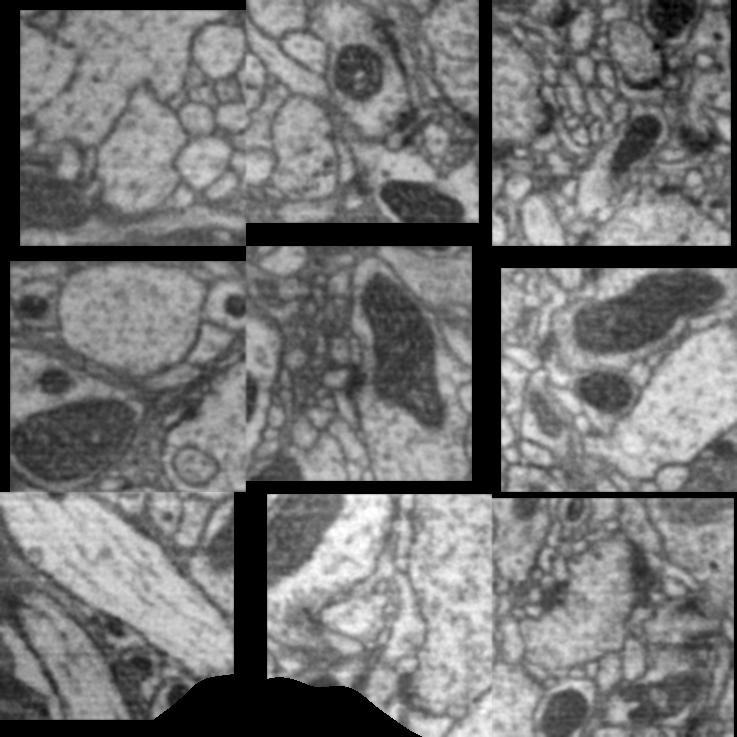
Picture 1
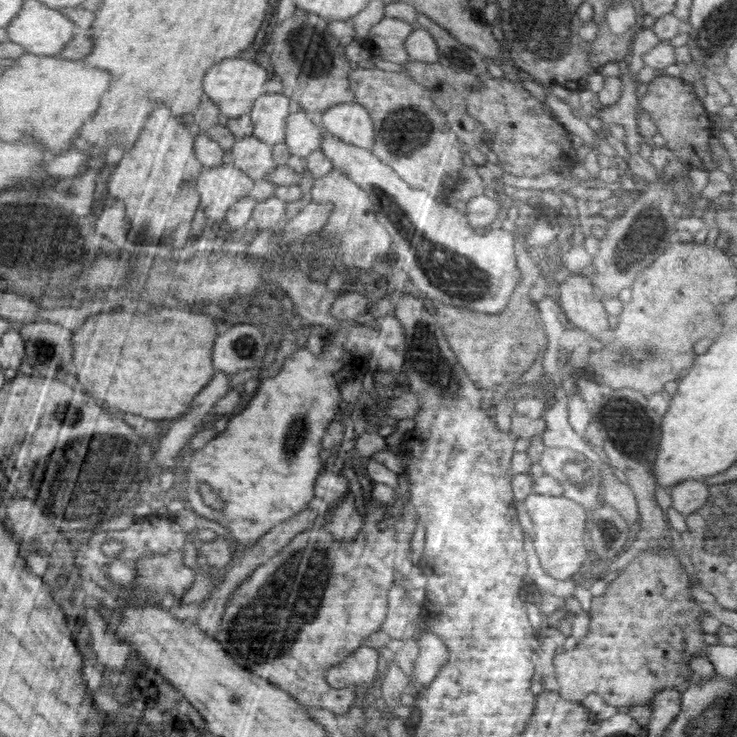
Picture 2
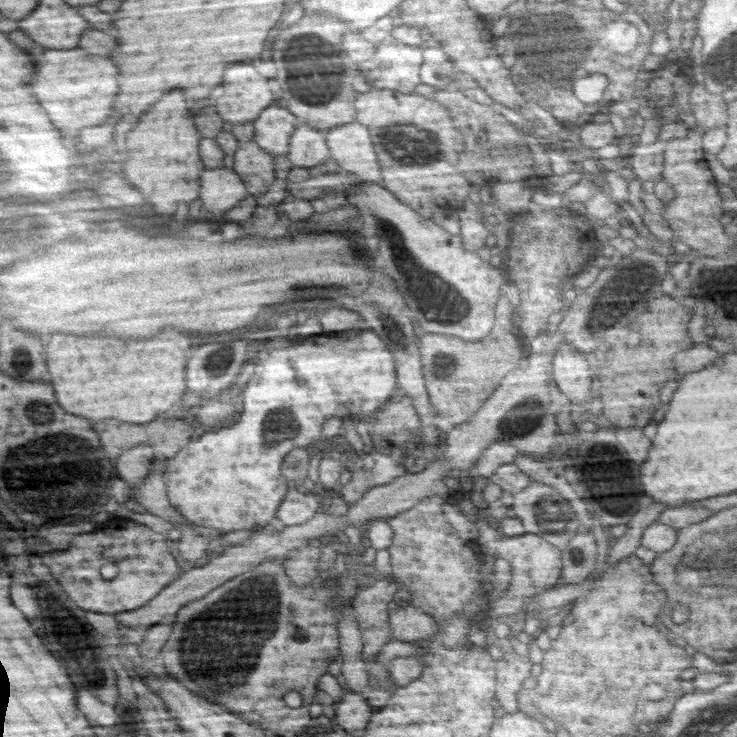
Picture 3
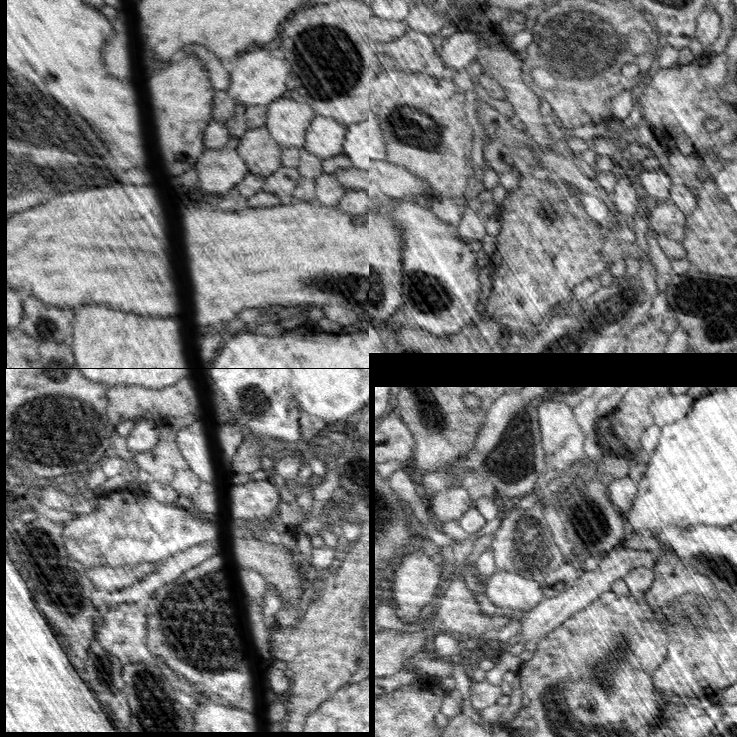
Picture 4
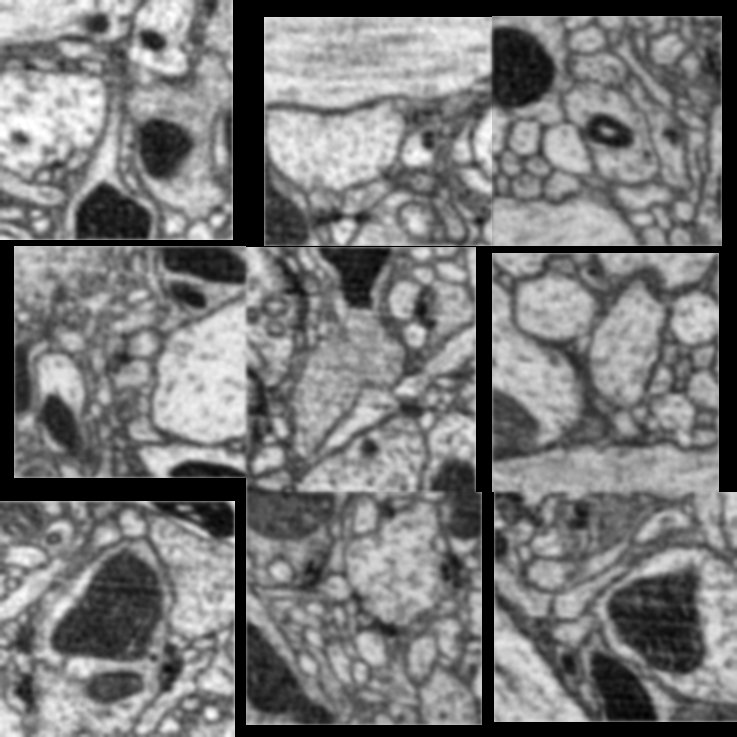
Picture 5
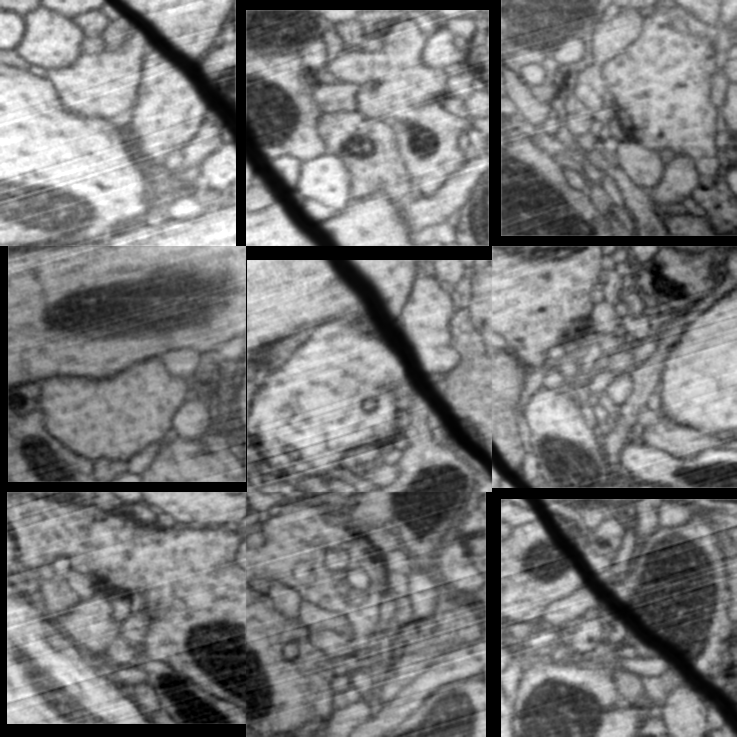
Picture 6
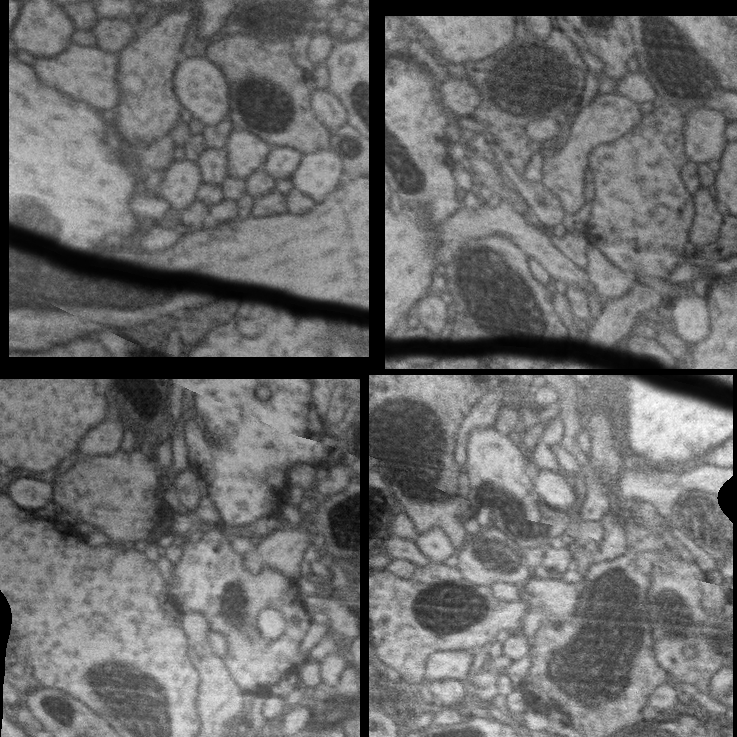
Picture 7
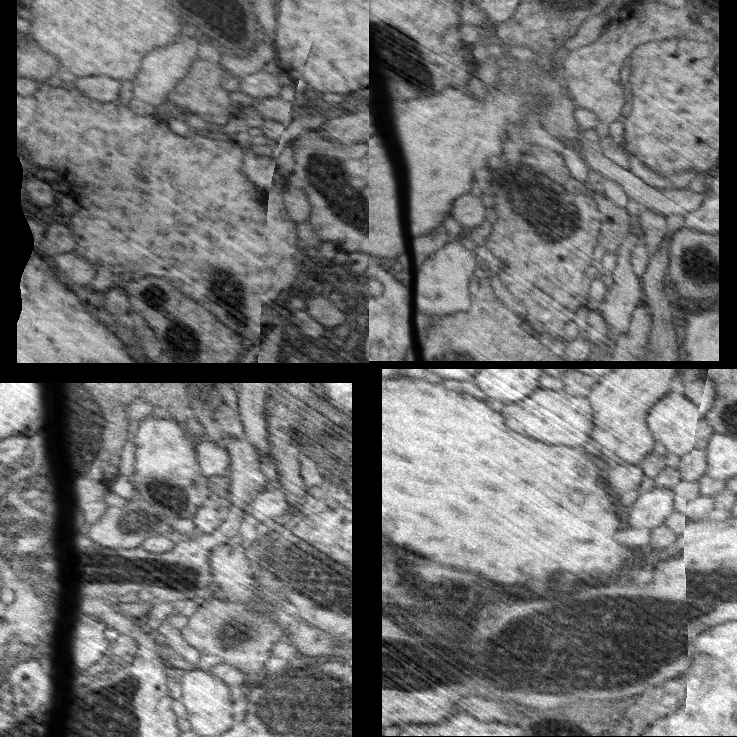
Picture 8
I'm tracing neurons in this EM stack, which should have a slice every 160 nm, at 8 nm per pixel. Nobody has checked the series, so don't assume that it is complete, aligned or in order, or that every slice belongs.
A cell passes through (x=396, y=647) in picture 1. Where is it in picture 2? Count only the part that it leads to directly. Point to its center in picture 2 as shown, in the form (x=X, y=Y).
(x=434, y=653)

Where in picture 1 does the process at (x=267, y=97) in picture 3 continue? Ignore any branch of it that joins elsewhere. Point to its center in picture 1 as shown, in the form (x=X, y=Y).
(x=218, y=50)

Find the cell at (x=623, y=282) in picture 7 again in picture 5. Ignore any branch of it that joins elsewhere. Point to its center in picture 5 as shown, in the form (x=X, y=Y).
(x=370, y=645)

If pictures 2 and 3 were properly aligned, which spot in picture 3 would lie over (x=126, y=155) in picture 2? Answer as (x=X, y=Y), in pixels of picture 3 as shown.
(x=122, y=159)

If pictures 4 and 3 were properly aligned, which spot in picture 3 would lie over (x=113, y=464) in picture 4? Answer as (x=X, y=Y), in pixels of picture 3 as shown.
(x=106, y=502)

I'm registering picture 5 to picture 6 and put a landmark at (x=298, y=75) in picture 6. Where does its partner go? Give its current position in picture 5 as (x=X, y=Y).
(x=559, y=40)

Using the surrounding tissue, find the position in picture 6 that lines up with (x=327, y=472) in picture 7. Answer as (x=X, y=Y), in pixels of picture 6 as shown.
(x=402, y=457)

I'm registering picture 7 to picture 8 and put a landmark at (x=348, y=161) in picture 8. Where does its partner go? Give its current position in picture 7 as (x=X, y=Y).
(x=252, y=601)

